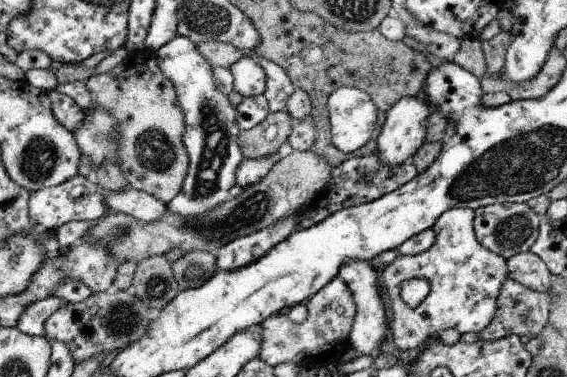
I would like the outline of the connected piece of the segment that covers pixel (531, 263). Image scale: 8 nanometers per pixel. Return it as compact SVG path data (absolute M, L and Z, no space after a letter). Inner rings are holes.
M530 250L507 259L508 279L521 283L524 287L539 291L543 294L551 290L551 274L542 258L533 254Z

